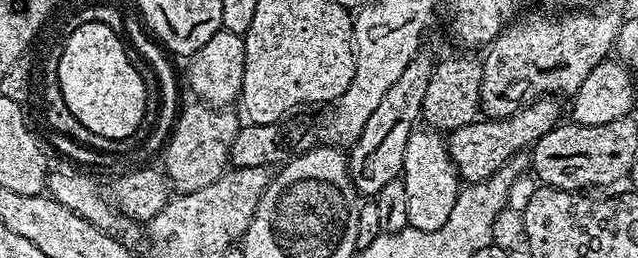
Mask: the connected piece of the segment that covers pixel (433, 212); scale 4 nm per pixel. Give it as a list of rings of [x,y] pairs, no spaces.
[[[429,126],[415,127],[414,132],[408,138],[408,150],[404,150],[404,166],[400,179],[407,190],[409,227],[422,231],[434,231],[443,226],[448,220],[452,206],[456,203],[460,191],[460,177],[454,163],[450,161],[447,137],[441,131]]]

